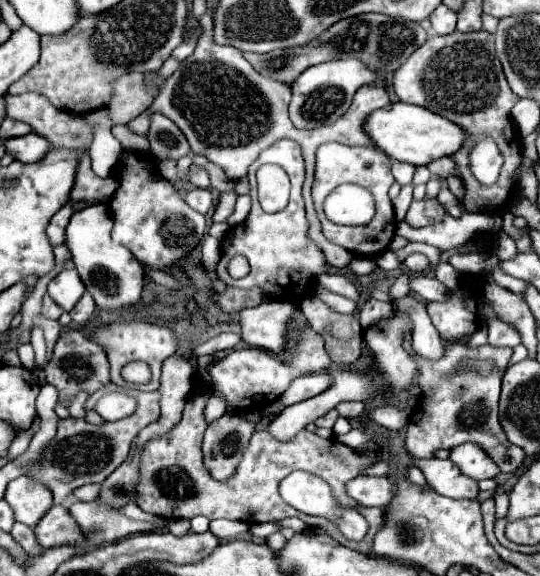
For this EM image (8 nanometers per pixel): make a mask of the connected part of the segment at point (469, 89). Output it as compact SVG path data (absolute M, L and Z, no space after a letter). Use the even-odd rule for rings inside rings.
M455 31L443 37L429 37L395 71L393 87L395 87L397 97L403 103L413 103L413 105L431 109L433 113L455 121L469 133L469 139L465 141L463 149L451 157L461 171L461 179L467 191L463 209L465 211L483 211L483 209L495 209L495 207L505 205L503 201L513 193L511 177L515 169L521 165L521 145L519 141L515 141L517 135L509 119L509 111L519 101L519 97L513 95L513 91L507 85L507 79L503 75L501 63L495 53L493 35L487 31L479 31L479 33ZM481 137L491 137L497 143L505 159L499 179L493 185L481 185L469 169L469 153Z

